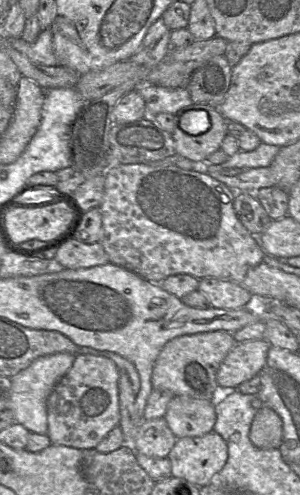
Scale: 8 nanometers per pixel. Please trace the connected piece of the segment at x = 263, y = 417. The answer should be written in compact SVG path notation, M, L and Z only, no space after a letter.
M267 406L258 409L250 427L249 438L258 448L279 449L283 441L283 422L279 414Z

